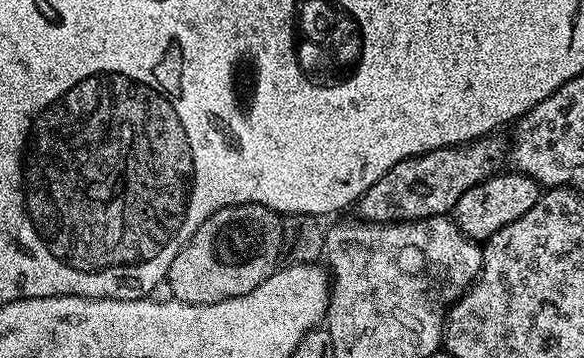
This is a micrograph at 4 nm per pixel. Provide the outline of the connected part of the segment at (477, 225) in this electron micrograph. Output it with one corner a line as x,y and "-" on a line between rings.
498,171
493,176
475,183
463,192
452,209
451,220
459,227
459,231
463,231
463,235
467,235
472,241
485,242
488,237
495,235
495,231
515,223
515,219
520,219
522,215
527,215
527,211
531,211
531,207
535,207
535,203
541,198
543,189
535,179
525,173
505,172

